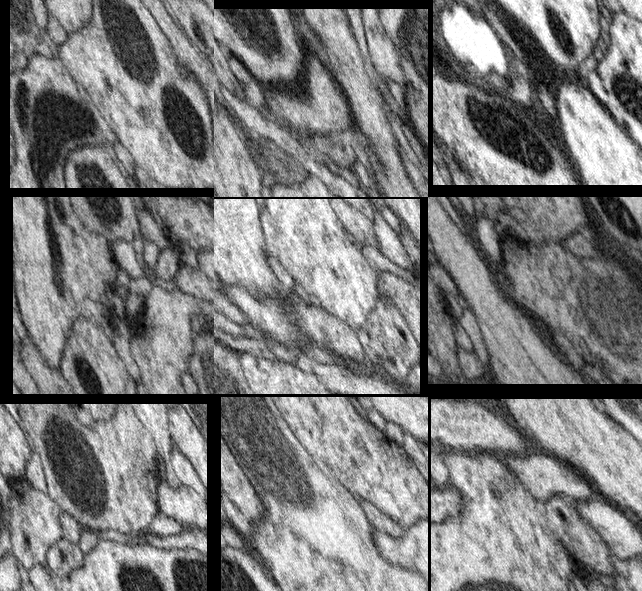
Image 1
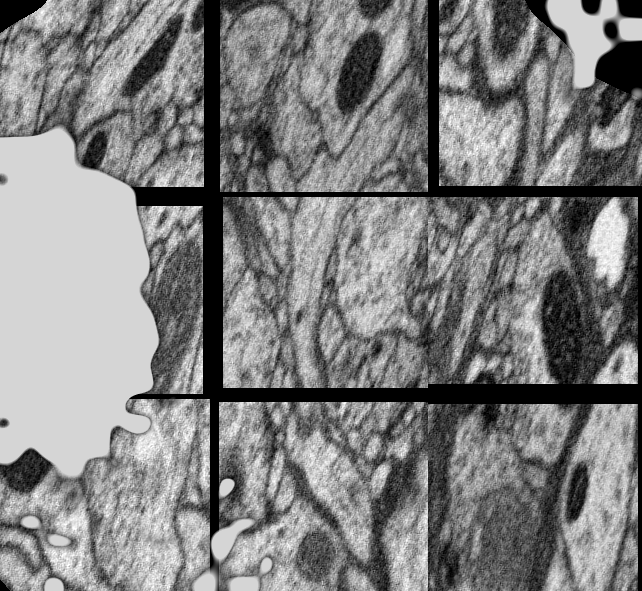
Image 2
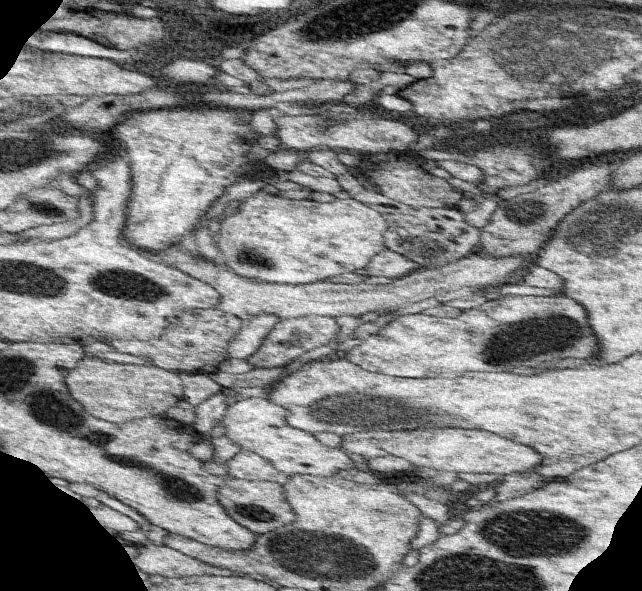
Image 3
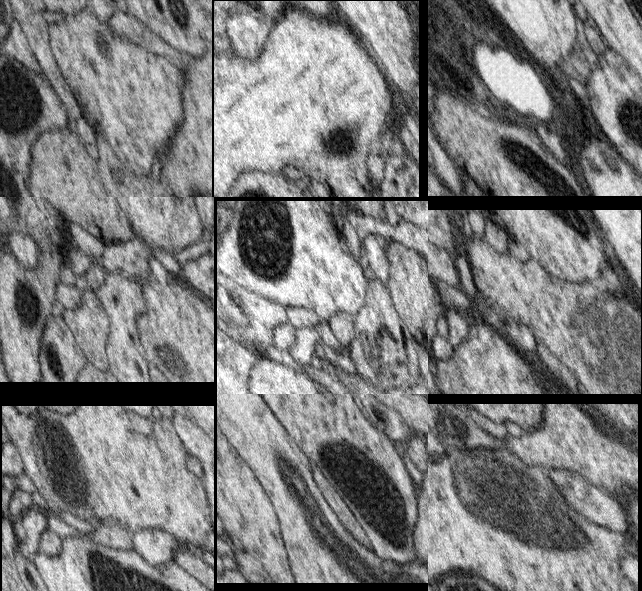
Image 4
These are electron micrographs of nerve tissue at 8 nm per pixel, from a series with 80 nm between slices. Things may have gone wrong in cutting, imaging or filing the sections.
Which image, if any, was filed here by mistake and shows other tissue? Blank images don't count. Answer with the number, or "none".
none

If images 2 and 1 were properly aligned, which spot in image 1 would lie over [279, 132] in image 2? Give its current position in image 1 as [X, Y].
[175, 229]

